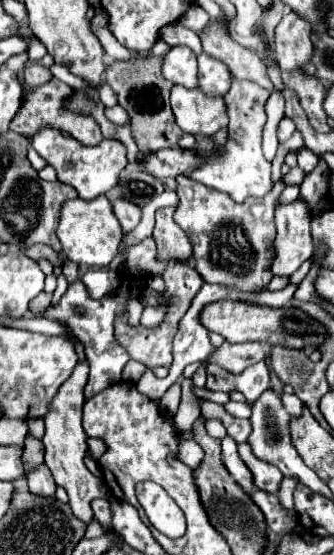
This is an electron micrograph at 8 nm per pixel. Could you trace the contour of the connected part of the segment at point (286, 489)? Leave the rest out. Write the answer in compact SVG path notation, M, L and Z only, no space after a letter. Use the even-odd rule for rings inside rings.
M283 478L281 482L281 488L279 488L279 502L285 506L285 508L293 508L293 492L295 492L295 486L299 482L295 482L293 478Z

